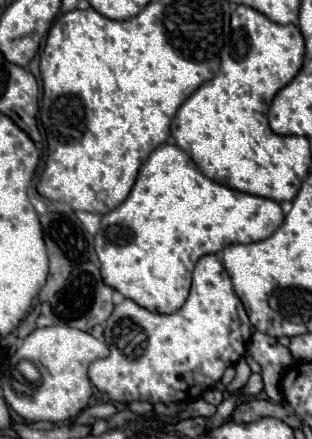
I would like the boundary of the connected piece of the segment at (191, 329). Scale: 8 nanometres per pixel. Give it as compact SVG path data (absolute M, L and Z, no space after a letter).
M202 256L196 262L196 268L192 272L190 296L184 302L184 306L178 312L172 314L156 314L142 306L138 306L134 300L122 300L118 306L114 306L110 318L104 326L104 340L110 348L108 358L94 360L88 368L90 382L104 394L110 396L112 402L134 402L134 400L146 400L150 404L156 402L188 402L194 398L200 398L208 388L216 386L228 366L234 366L246 352L252 336L252 326L246 316L244 306L240 304L240 298L236 296L232 288L232 280L222 266L222 262L214 256Z

